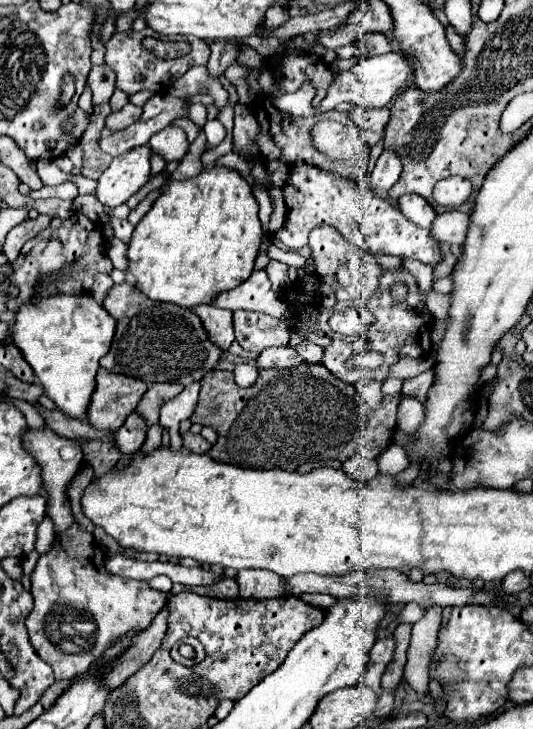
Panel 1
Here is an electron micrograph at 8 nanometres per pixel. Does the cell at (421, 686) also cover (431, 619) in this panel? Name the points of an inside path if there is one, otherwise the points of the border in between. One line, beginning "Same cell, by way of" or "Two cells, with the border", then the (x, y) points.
Same cell, by way of (416, 653)

